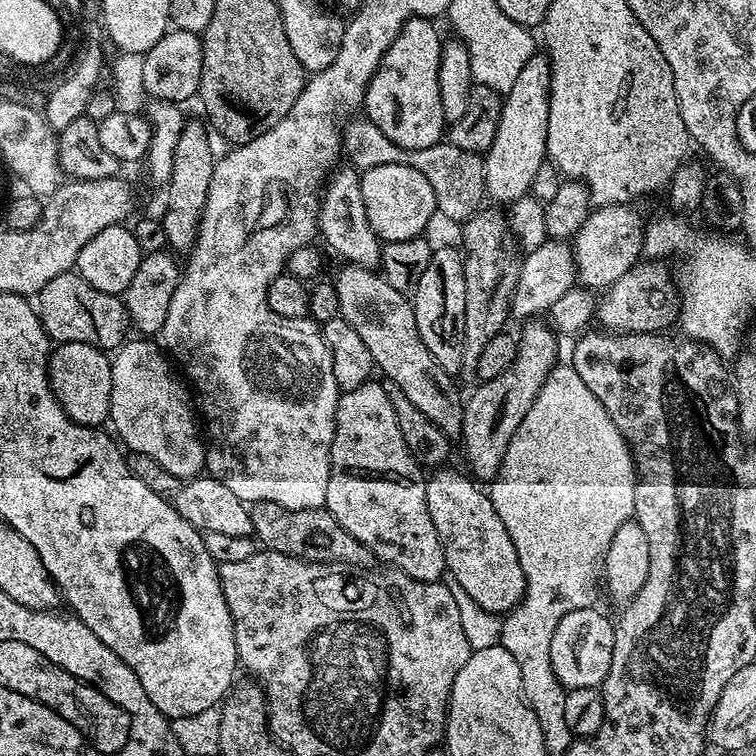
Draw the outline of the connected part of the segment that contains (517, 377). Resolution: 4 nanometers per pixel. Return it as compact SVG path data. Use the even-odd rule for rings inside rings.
M531 318L523 321L524 329L518 332L514 362L498 378L477 383L472 397L463 405L460 436L464 440L464 460L468 463L467 471L471 479L477 482L491 482L500 475L504 455L518 426L522 426L538 390L544 385L552 369L557 367L558 336L542 320Z

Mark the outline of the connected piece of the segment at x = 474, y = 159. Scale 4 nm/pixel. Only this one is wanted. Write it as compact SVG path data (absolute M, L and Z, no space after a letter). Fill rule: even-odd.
M441 142L422 150L411 150L412 156L400 156L402 166L410 166L430 182L436 198L436 210L448 220L463 222L479 212L486 200L484 162L477 153Z

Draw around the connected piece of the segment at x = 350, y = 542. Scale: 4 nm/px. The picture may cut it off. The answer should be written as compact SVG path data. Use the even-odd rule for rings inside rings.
M257 500L251 505L250 511L255 539L265 549L336 566L364 564L370 560L368 547L359 544L325 507L294 510L274 502Z

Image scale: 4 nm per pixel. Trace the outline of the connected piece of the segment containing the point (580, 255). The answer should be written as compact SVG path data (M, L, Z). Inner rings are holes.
M608 204L588 213L574 235L576 279L589 290L606 290L641 259L646 220L632 204Z

